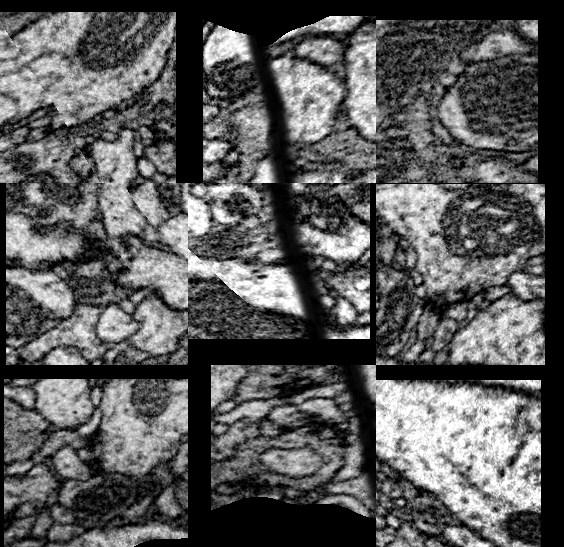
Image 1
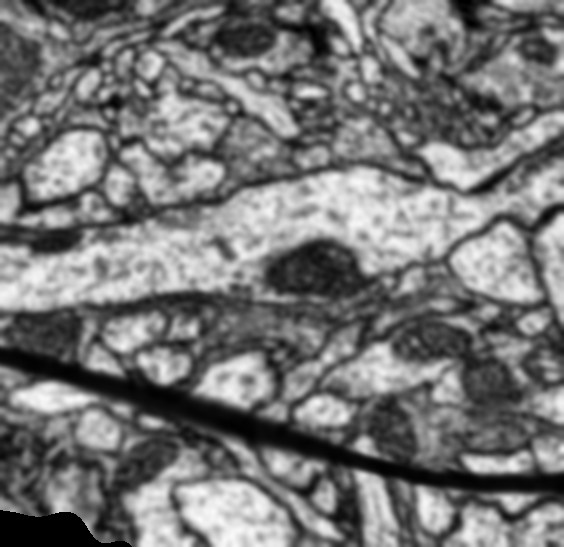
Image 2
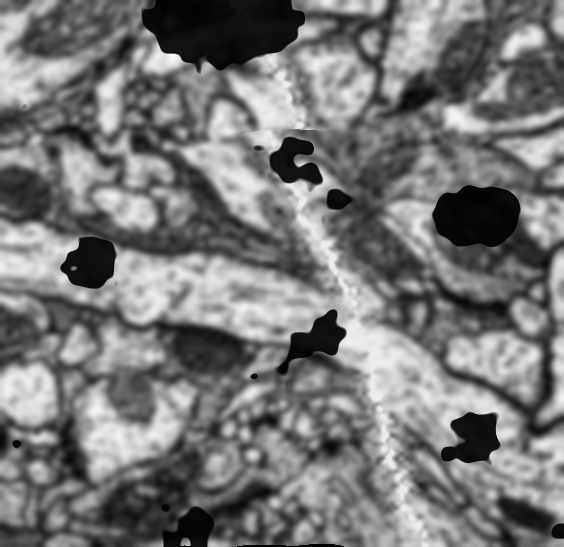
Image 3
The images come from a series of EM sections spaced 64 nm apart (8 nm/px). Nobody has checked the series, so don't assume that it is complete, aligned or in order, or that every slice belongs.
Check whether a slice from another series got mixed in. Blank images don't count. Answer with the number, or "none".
none

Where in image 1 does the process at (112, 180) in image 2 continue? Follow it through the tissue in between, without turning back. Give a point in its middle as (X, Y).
(113, 326)

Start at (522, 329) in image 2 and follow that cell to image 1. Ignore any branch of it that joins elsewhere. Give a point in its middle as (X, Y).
(525, 286)

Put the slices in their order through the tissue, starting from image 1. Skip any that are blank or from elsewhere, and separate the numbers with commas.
1, 3, 2

